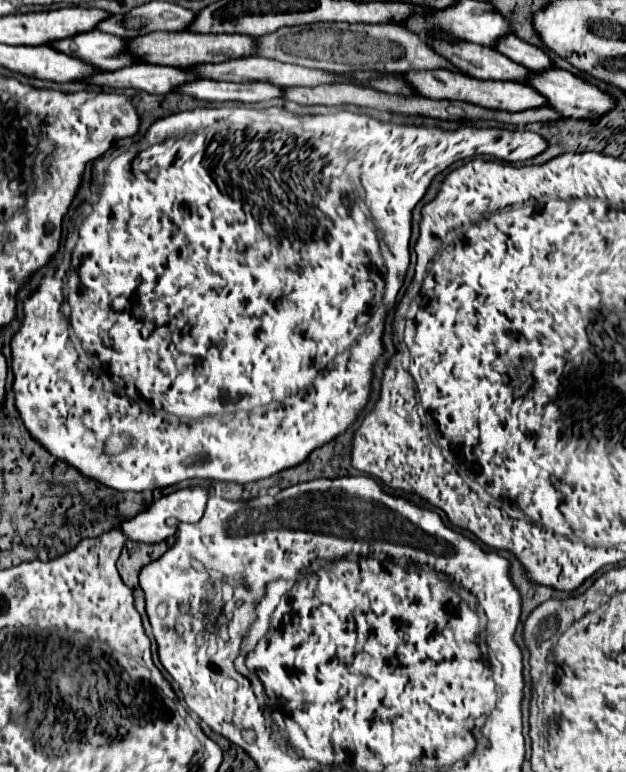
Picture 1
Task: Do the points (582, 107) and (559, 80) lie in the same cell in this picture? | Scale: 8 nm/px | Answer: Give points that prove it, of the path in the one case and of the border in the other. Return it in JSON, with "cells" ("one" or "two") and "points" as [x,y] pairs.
{"cells":"one","points":[[579,88]]}

